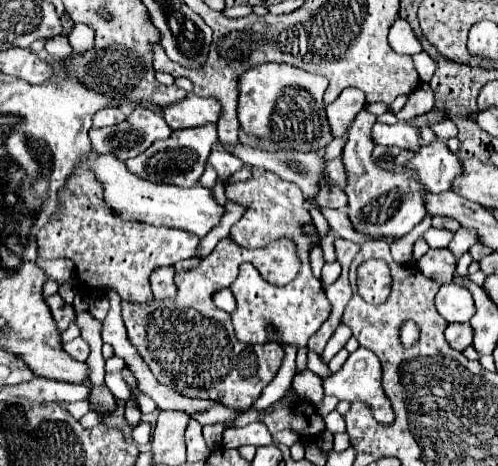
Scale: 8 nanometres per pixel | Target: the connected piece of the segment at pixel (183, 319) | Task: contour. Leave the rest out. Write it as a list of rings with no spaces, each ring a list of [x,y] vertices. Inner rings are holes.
[[[227,236],[195,270],[175,276],[175,298],[153,302],[149,306],[121,302],[127,338],[161,384],[191,398],[219,400],[237,410],[253,406],[263,388],[275,378],[285,356],[285,350],[277,344],[245,346],[237,342],[231,316],[225,310],[219,310],[211,300],[215,290],[231,286],[233,274],[237,274],[239,266],[247,262],[247,256],[249,250],[237,246],[237,242]]]

